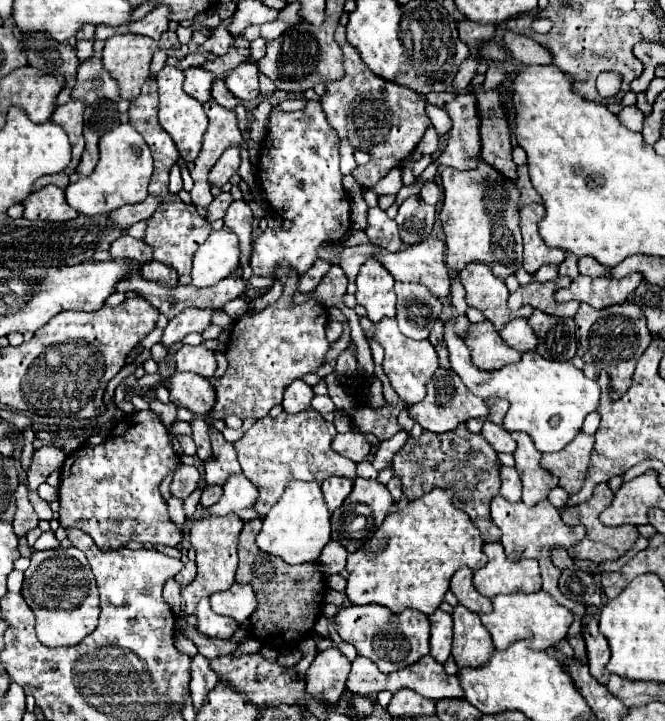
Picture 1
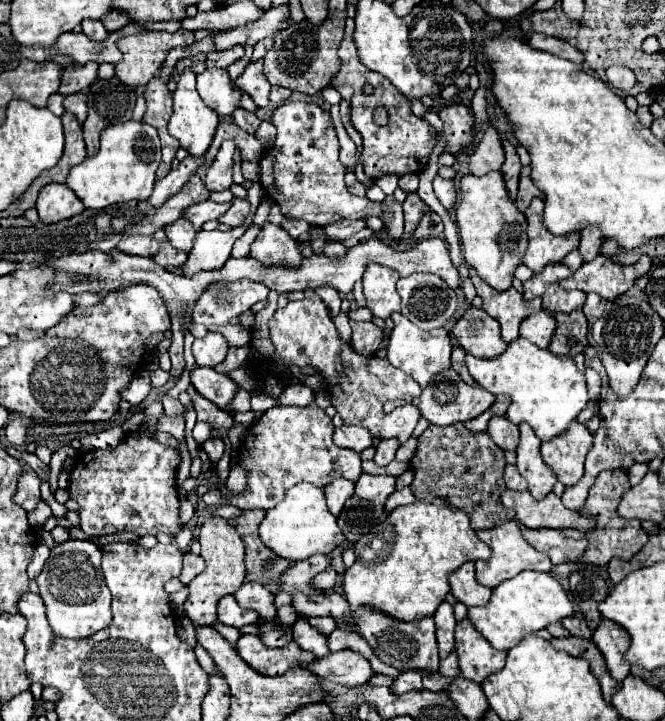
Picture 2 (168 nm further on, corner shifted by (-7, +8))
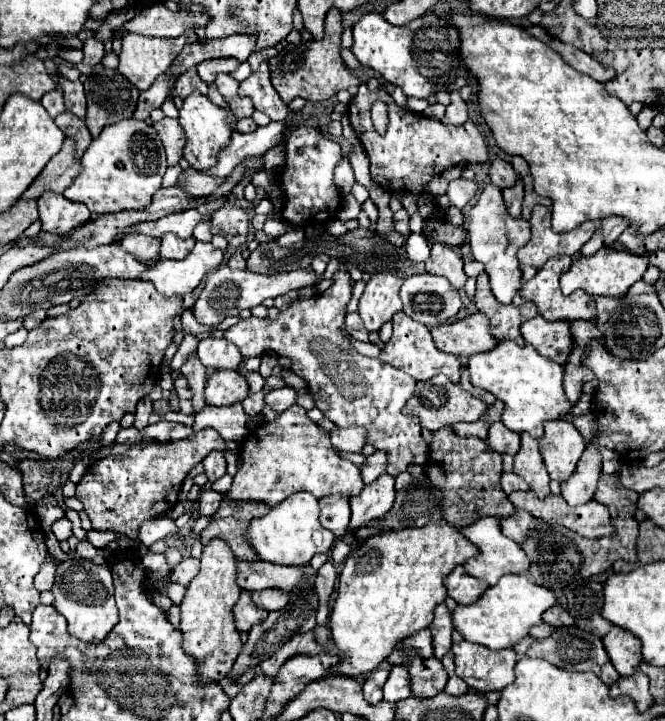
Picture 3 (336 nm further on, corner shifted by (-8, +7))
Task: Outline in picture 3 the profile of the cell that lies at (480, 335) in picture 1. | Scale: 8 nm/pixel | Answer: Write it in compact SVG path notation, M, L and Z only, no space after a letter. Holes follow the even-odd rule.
M476 313L462 321L438 325L430 329L434 345L458 357L470 357L474 353L484 353L496 347L496 339L490 335L490 323L486 315Z

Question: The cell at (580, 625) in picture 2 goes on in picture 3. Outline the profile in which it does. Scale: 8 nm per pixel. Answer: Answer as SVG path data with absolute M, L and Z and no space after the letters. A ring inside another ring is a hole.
M556 603L554 607L550 607L550 609L542 615L542 621L544 621L544 623L548 623L548 625L552 625L552 627L560 627L560 625L574 625L574 619L566 613L566 609L564 609L560 603Z

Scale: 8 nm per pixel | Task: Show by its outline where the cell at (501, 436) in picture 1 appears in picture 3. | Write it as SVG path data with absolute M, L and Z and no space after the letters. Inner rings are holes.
M500 421L490 425L488 431L488 445L498 451L498 453L508 453L508 455L516 455L520 449L520 435L506 429Z

